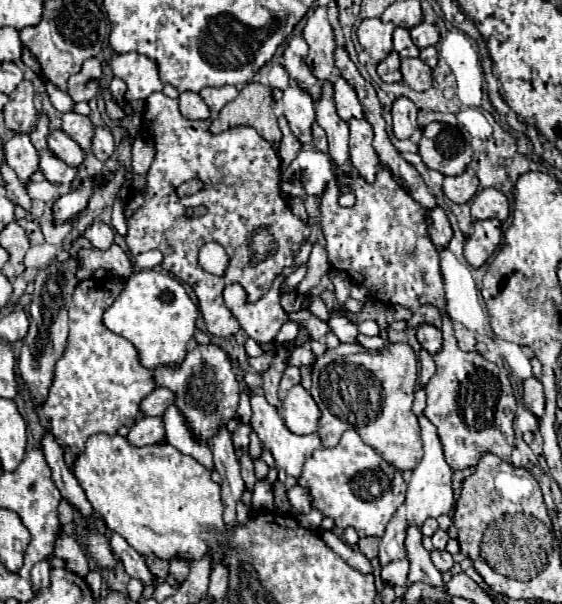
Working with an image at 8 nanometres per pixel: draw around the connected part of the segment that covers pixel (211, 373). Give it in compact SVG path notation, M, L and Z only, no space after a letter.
M197 344L187 352L179 368L173 370L169 366L159 366L153 372L153 376L159 386L167 386L177 394L175 404L179 406L193 434L201 442L209 442L219 426L227 424L227 420L237 416L237 404L241 392L237 372L233 370L229 354L215 344Z

